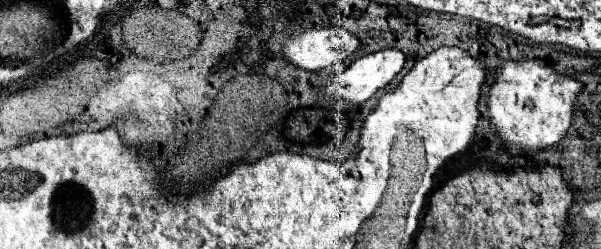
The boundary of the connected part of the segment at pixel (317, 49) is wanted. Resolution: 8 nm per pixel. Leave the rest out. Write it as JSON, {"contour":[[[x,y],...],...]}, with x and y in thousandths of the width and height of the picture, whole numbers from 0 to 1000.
{"contour":[[[522,112],[486,145],[473,177],[473,233],[489,265],[529,289],[569,257],[599,185],[599,153],[572,112]]]}

